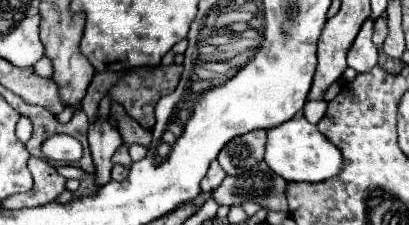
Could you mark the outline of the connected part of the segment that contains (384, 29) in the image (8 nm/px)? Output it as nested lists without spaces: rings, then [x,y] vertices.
[[[380,17],[380,21],[374,21],[374,37],[372,37],[372,41],[376,43],[378,49],[382,49],[386,35],[388,35],[388,19]]]

